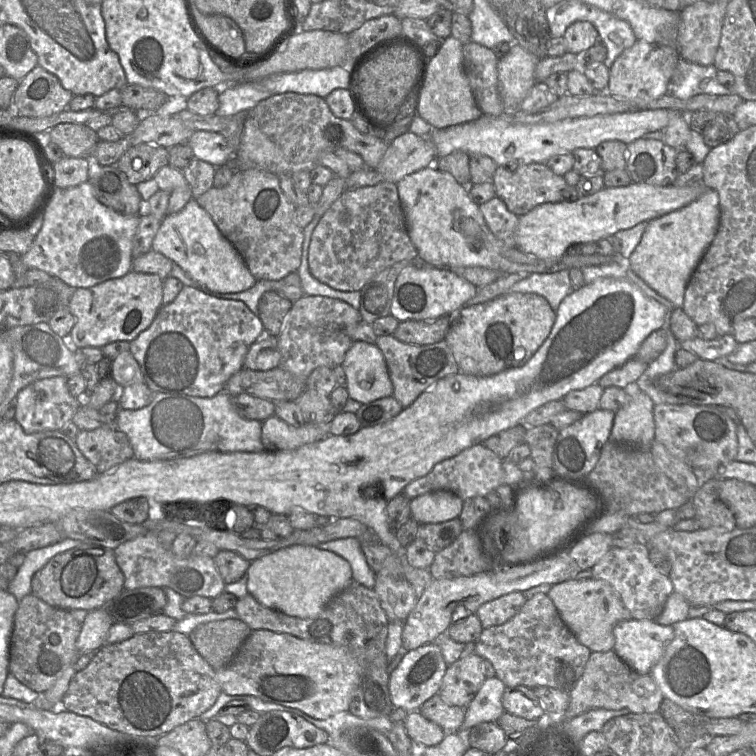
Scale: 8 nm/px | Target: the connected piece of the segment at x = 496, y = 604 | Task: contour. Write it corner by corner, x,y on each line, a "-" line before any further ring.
511,592
484,603
475,615
480,619
484,629
498,626
513,618
527,600
522,592

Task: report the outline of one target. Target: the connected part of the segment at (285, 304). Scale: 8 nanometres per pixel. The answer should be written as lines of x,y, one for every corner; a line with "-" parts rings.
276,291
265,292
258,304
258,316
262,321
265,334
278,337
286,315
293,302

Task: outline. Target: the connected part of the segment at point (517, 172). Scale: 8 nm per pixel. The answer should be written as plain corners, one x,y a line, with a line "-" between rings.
529,163
517,166
497,167
492,183
496,197
500,198
508,210
518,216
524,215
543,203
574,201
580,198
575,186
567,184
563,176
555,174
546,164

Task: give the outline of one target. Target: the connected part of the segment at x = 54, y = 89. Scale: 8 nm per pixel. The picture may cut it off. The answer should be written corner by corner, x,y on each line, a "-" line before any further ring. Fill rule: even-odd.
37,65
19,81
13,110
21,116
48,117
67,109
73,96
54,74

